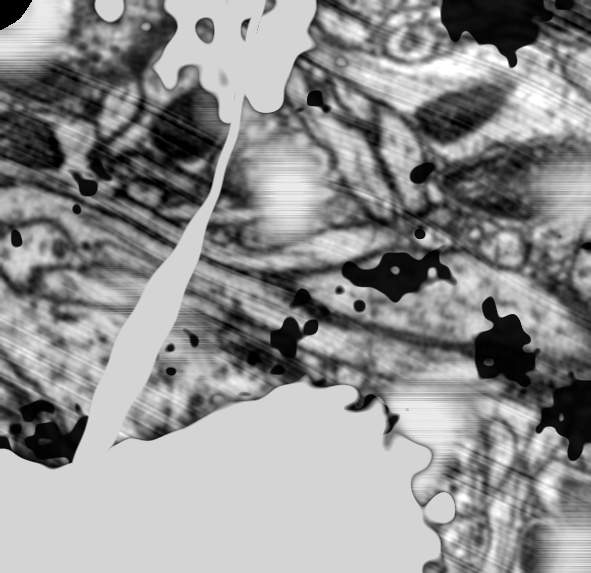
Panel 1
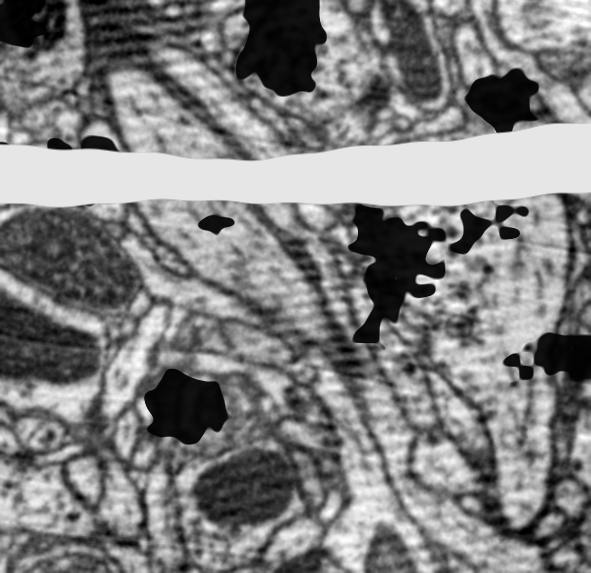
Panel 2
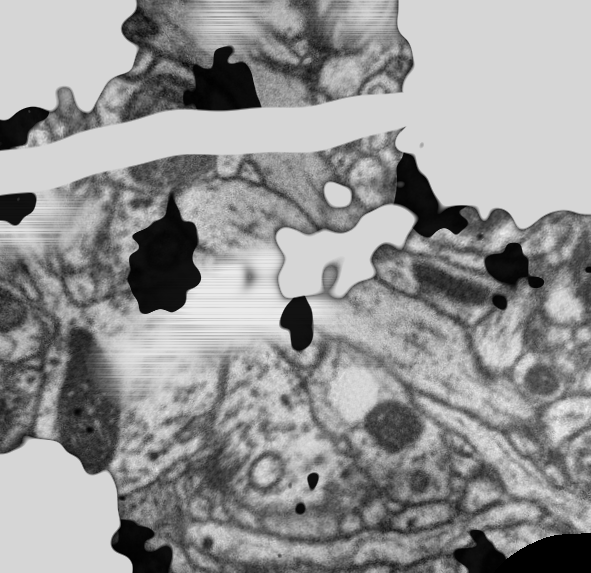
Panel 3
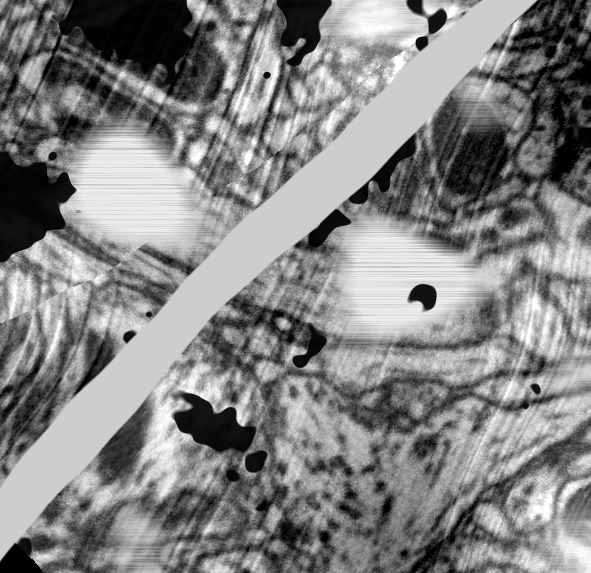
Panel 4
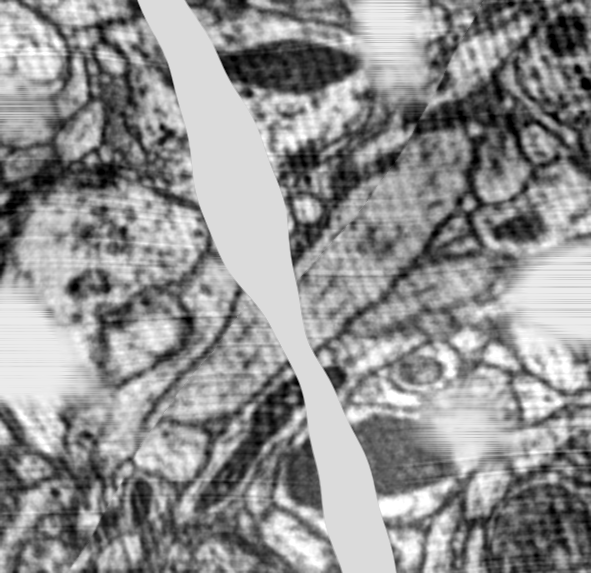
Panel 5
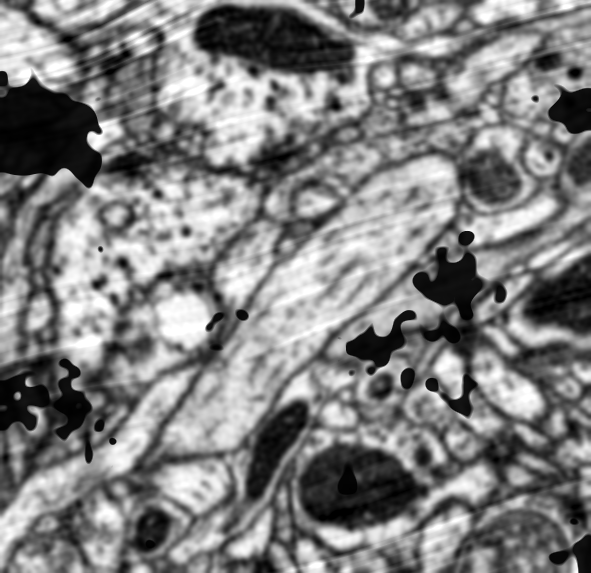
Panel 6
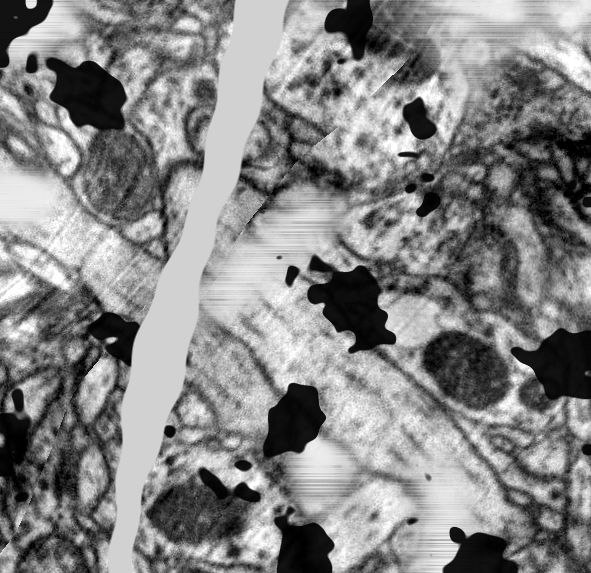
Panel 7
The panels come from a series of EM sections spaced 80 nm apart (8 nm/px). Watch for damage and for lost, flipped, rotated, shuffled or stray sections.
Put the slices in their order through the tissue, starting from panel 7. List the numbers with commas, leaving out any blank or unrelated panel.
7, 3, 6, 5, 4, 2, 1

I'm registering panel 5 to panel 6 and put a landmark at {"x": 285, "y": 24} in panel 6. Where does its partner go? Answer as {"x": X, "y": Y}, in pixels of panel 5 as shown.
{"x": 291, "y": 50}

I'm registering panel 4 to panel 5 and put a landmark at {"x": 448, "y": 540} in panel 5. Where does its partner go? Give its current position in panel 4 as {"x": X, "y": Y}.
{"x": 523, "y": 53}

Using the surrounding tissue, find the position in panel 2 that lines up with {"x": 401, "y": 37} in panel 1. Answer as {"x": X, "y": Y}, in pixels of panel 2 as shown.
{"x": 51, "y": 444}

